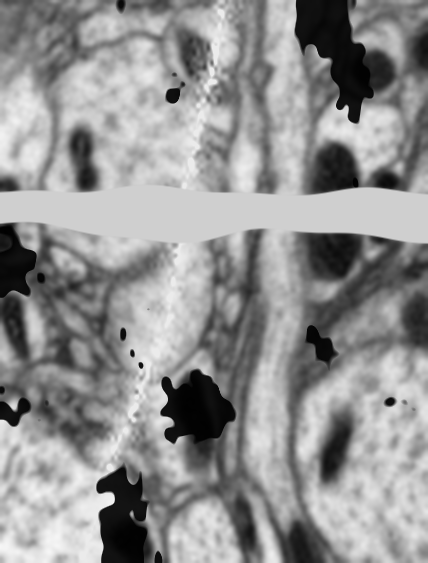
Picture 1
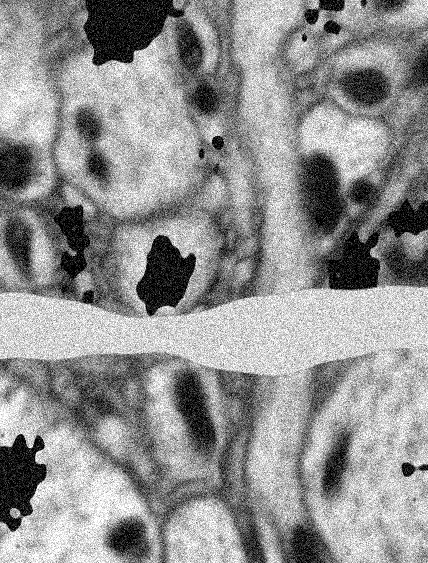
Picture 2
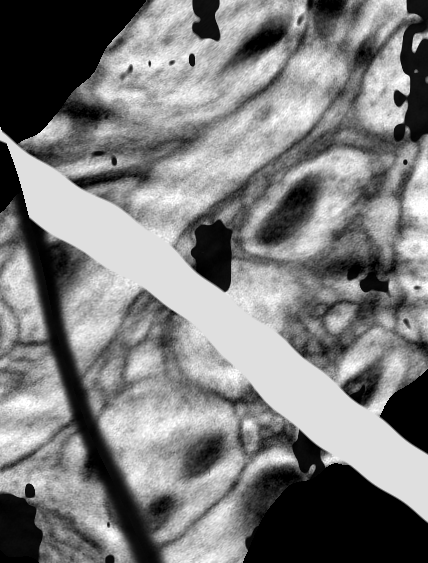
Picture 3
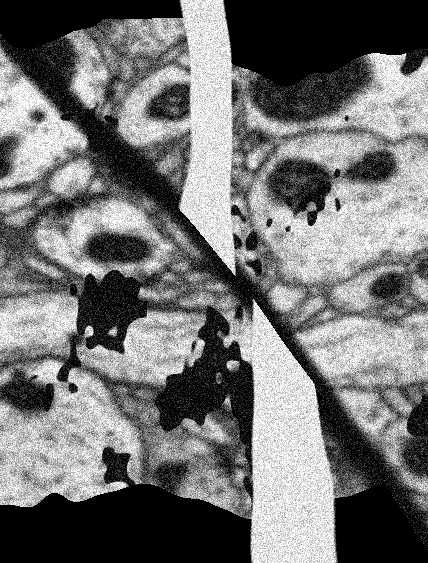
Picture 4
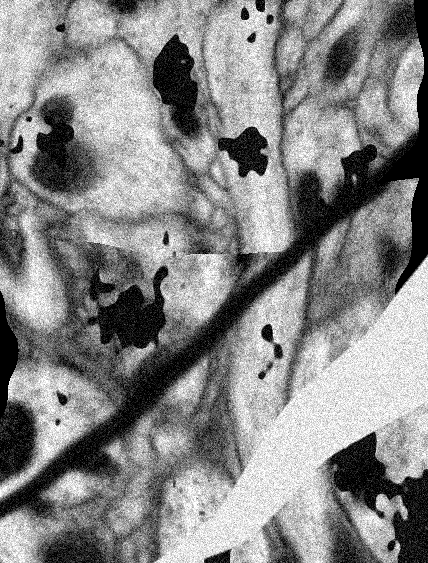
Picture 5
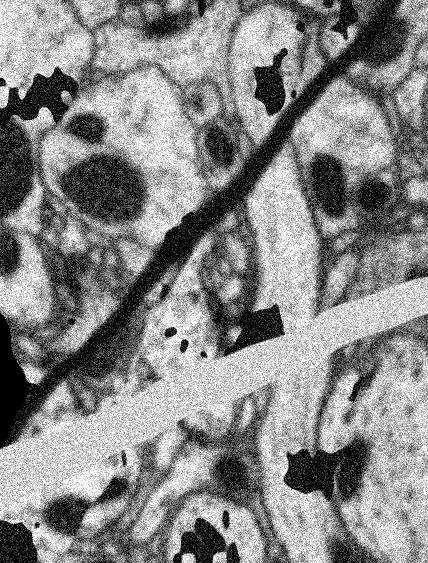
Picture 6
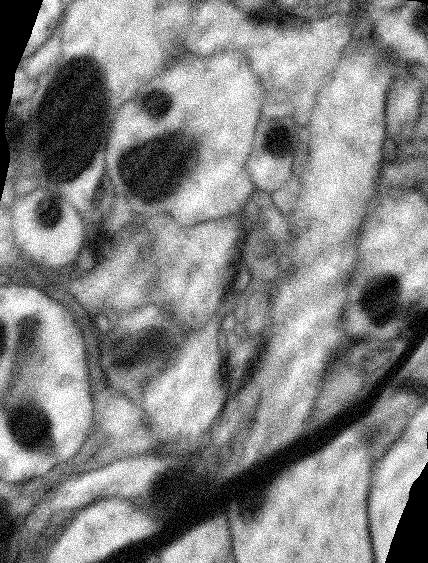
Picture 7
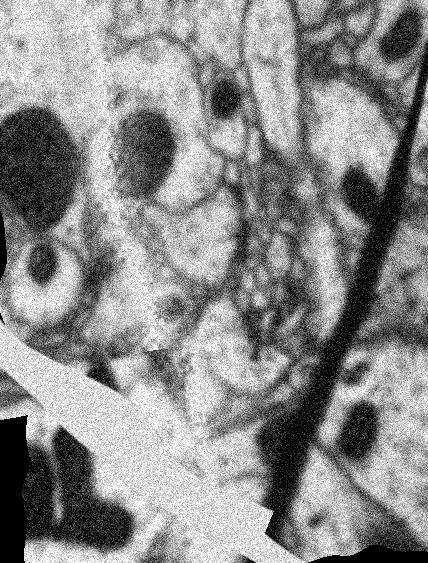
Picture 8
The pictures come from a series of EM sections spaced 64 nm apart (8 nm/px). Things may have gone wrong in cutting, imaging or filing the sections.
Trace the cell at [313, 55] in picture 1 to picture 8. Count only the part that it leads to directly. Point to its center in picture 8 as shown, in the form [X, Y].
[311, 3]

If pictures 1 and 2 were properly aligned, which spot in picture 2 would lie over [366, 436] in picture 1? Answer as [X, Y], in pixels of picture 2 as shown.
[363, 435]

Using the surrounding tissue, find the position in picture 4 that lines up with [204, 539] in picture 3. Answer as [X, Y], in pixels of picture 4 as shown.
[361, 113]

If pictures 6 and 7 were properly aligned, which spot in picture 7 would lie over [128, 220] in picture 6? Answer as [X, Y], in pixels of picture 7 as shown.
[163, 199]

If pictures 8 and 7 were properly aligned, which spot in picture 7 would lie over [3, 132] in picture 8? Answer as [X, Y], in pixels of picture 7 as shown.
[65, 68]

